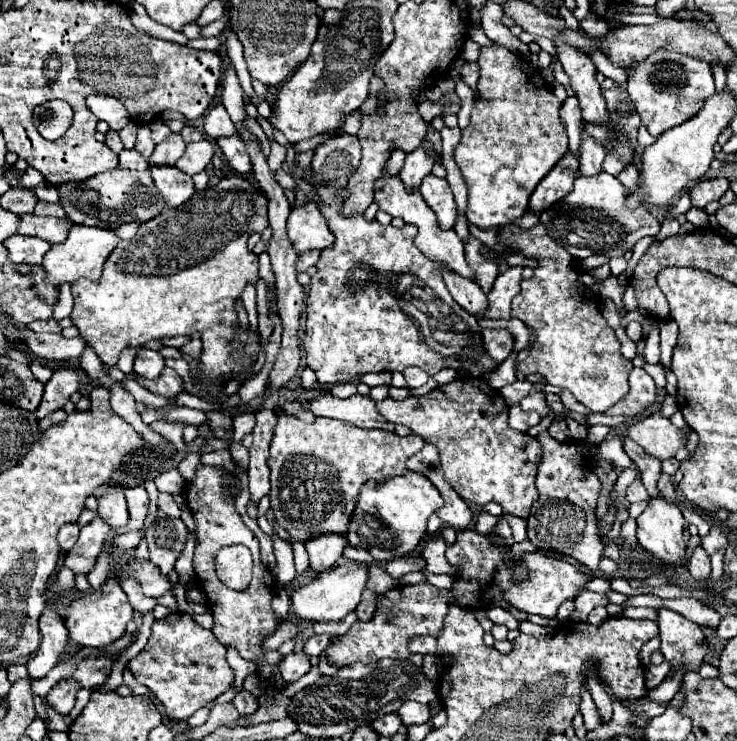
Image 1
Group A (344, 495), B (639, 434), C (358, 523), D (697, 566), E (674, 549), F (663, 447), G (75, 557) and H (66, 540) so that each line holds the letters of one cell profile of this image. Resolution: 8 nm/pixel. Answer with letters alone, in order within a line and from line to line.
A
B F
C
D
E
G
H

